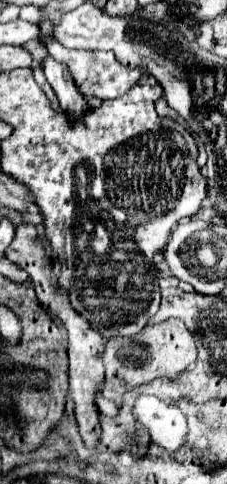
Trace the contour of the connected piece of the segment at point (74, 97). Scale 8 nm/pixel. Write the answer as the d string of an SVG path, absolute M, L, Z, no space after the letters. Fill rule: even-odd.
M48 54L42 62L42 68L44 68L44 74L46 74L48 82L52 84L58 100L60 100L62 110L66 110L68 116L80 118L88 110L88 104L82 98L82 94L78 92L72 74L66 72L66 64L62 64L58 60L54 62L54 58Z

